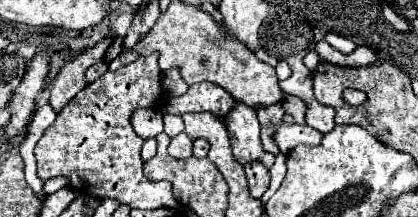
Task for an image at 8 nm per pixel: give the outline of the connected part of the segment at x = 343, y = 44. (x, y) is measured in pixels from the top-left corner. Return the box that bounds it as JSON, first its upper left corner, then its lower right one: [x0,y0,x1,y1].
[324,34,354,54]

